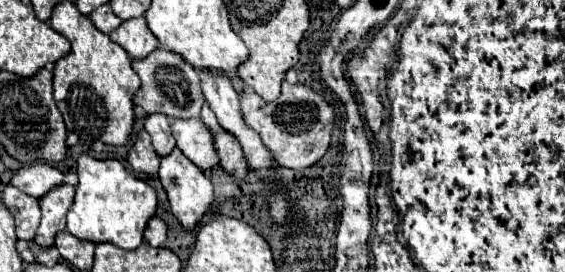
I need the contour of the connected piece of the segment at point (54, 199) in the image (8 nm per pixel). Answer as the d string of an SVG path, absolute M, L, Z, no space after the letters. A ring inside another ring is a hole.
M62 185L54 187L50 195L44 195L40 199L42 207L42 223L36 231L36 245L40 247L52 247L54 239L60 231L66 231L66 213L74 203L74 187Z

